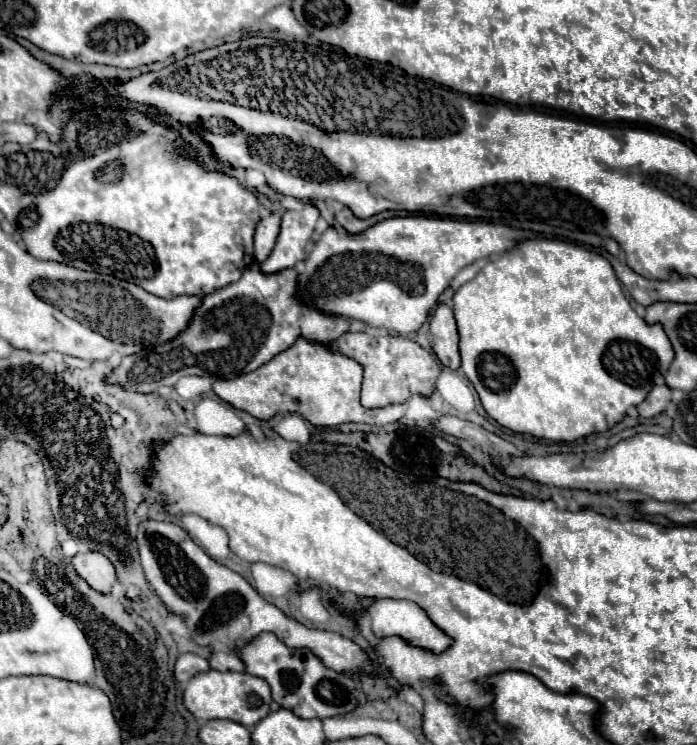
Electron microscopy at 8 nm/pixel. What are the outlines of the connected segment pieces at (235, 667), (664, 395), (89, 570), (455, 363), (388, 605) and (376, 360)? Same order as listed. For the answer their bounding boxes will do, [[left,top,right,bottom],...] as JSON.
[[210,652,244,672],[638,386,672,418],[72,552,116,594],[430,304,460,370],[368,600,452,652],[330,332,440,408]]

